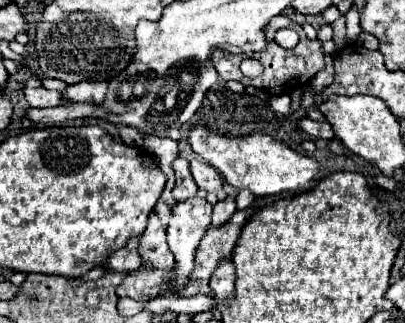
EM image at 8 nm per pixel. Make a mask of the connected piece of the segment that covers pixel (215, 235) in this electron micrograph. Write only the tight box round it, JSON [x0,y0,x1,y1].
[181,207,257,297]

